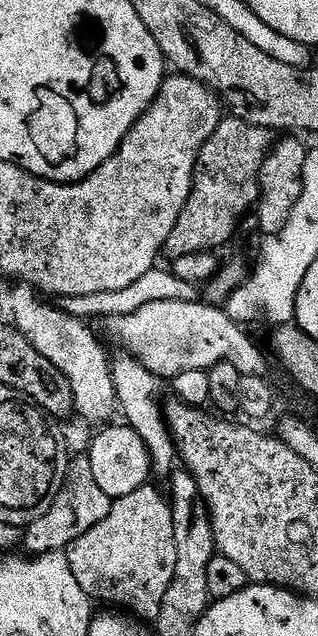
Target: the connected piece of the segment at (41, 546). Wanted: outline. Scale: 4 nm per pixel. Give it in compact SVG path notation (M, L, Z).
M73 456L64 477L62 491L58 499L54 499L50 511L46 511L46 515L42 515L23 530L24 545L29 549L25 550L32 555L67 550L82 535L86 535L90 527L98 527L98 523L102 523L106 515L110 515L113 504L113 498L108 497L102 487L98 487L87 456Z

